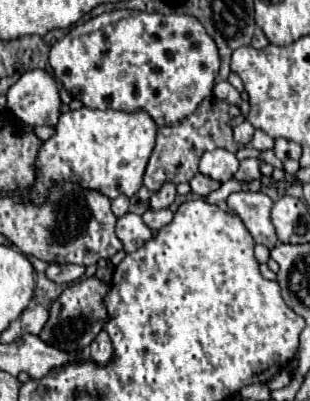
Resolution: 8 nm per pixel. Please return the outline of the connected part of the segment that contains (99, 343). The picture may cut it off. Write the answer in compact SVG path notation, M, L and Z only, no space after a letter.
M101 331L91 345L91 361L99 363L99 365L107 365L113 357L113 345L109 341L109 335L105 331Z

